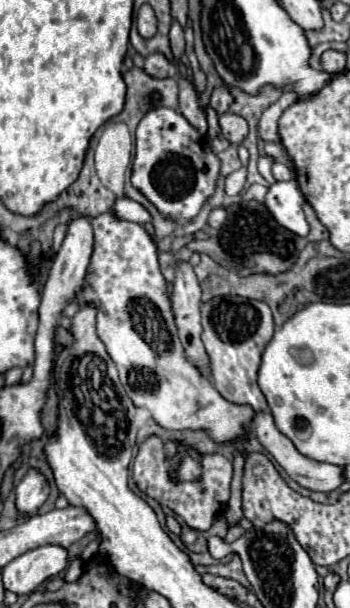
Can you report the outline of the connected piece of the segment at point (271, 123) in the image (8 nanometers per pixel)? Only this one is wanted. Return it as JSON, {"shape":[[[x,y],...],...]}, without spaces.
{"shape":[[[285,92],[275,104],[271,104],[263,116],[259,118],[258,130],[260,137],[266,142],[279,142],[278,134],[278,120],[279,116],[283,114],[283,110],[293,104],[297,100],[297,94],[295,92]]]}

